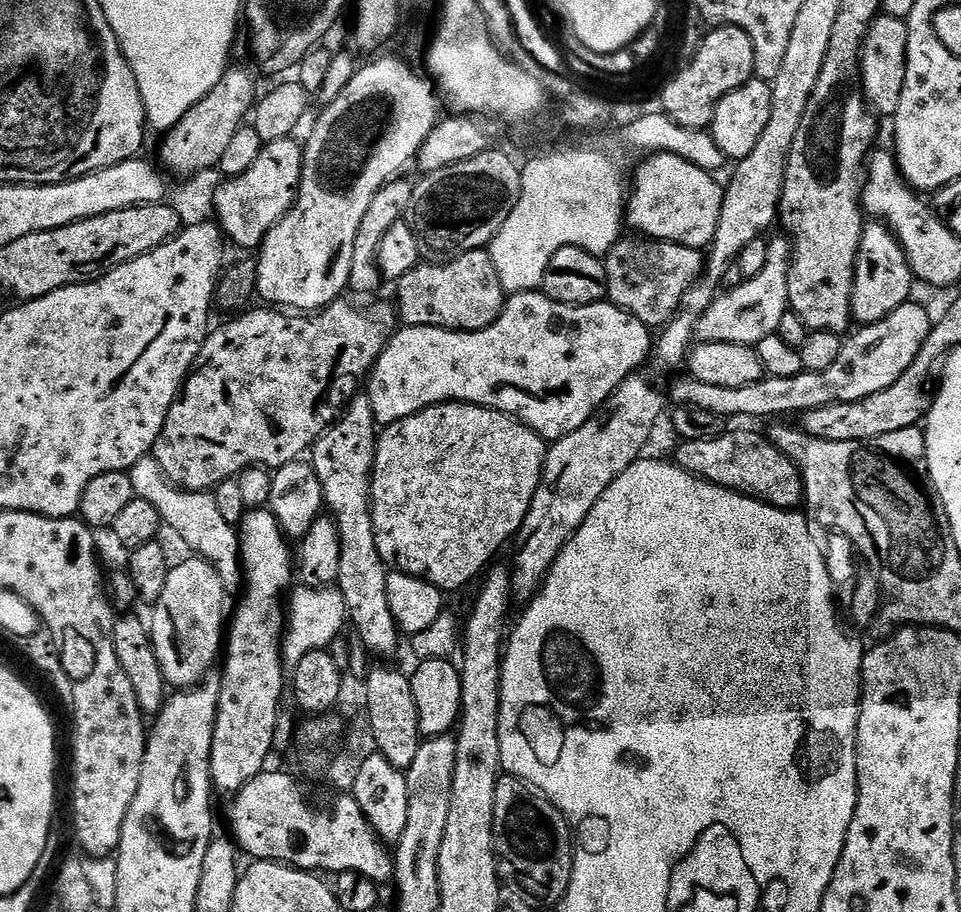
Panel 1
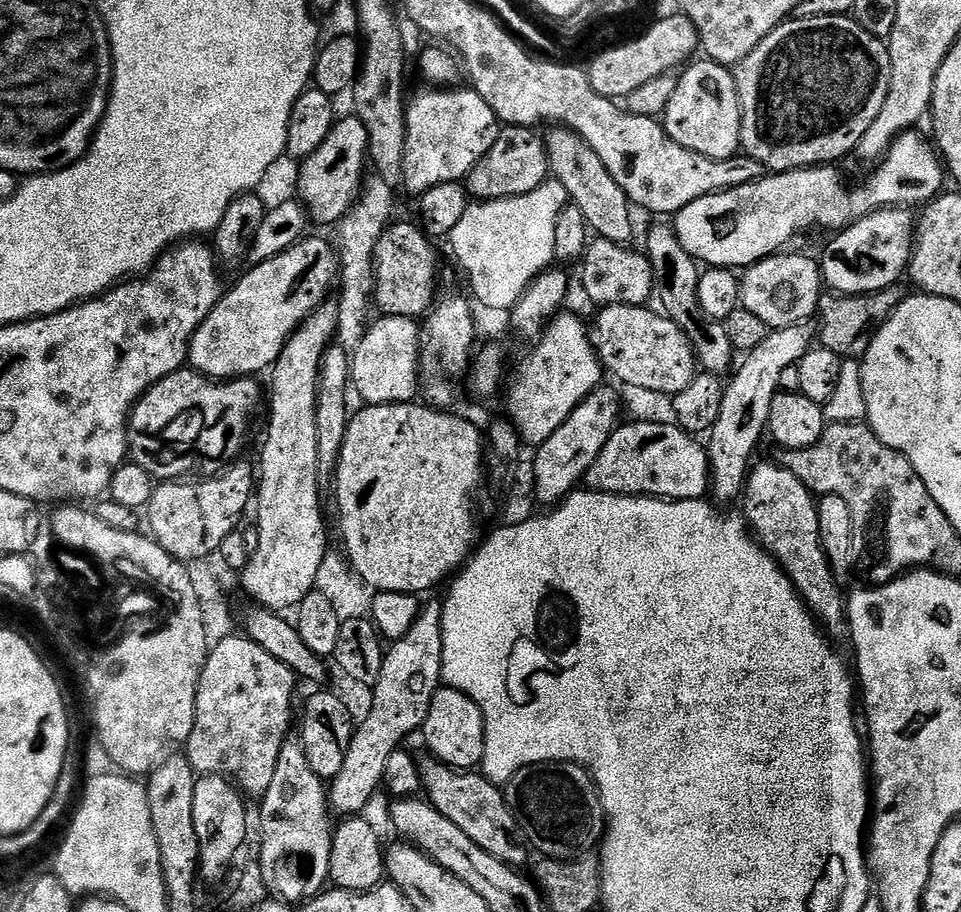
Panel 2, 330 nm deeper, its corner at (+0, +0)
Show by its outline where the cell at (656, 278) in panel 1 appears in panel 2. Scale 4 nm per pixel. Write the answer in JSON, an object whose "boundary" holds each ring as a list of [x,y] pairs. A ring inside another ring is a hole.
{"boundary":[[[599,238],[589,239],[585,248],[580,268],[580,284],[588,295],[588,300],[595,306],[644,306],[654,296],[652,267],[647,255],[635,247],[615,244]]]}

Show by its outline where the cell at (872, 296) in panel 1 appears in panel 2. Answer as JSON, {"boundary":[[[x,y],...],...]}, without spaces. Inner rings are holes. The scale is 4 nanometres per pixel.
{"boundary":[[[801,322],[769,331],[764,341],[746,353],[740,369],[731,373],[732,381],[727,381],[724,389],[722,408],[718,410],[718,418],[710,429],[712,444],[707,445],[710,496],[717,505],[725,506],[731,500],[741,499],[750,465],[753,463],[752,455],[755,454],[760,439],[765,439],[766,436],[770,402],[781,387],[780,379],[787,368],[789,371],[813,347],[814,332],[808,327],[807,323]]]}

